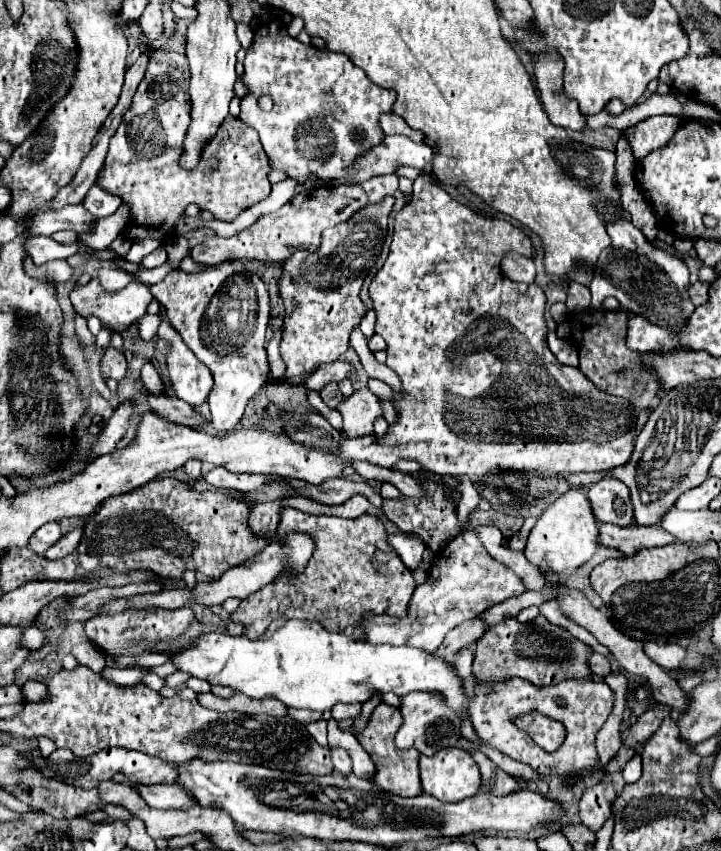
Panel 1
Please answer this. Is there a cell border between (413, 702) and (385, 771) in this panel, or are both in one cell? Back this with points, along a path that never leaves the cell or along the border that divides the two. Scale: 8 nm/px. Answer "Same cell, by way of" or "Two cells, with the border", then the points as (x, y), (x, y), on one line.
Two cells, with the border (398, 708), (402, 714), (402, 722), (398, 732), (395, 734), (396, 747), (401, 750), (417, 749), (421, 756)

